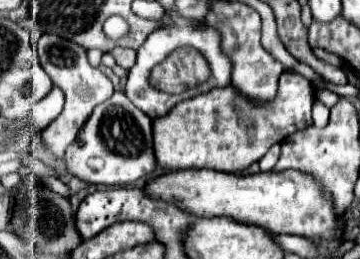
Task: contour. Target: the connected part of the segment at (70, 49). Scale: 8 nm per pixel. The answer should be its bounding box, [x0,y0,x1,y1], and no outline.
[36,33,114,157]

